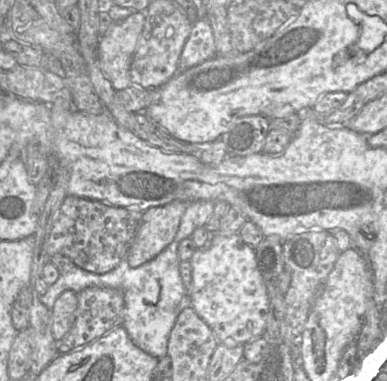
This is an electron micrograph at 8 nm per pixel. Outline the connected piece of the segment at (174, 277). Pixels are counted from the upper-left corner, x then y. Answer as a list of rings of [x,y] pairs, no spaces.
[[[198,200],[188,203],[174,240],[155,258],[135,268],[123,259],[115,268],[103,274],[92,273],[74,266],[68,273],[60,273],[57,281],[48,286],[45,294],[39,296],[40,302],[51,310],[59,295],[67,290],[77,293],[87,287],[119,289],[123,292],[125,301],[123,327],[133,343],[159,360],[168,356],[168,341],[177,317],[185,308],[191,306],[189,293],[180,275],[178,246],[183,239],[190,237],[195,229],[203,228],[213,215],[213,211],[212,201]]]

